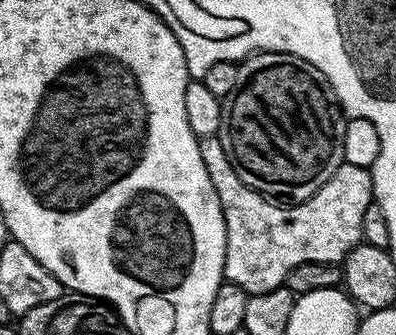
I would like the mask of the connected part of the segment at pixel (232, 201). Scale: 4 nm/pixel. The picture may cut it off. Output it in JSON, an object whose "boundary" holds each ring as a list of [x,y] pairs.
{"boundary":[[[220,138],[202,139],[200,144],[203,165],[207,165],[207,177],[211,177],[211,185],[215,185],[215,193],[219,197],[225,218],[225,279],[228,282],[239,285],[250,295],[267,293],[282,286],[287,273],[295,269],[295,265],[303,265],[307,261],[344,264],[346,257],[362,242],[363,213],[367,213],[367,205],[374,202],[373,172],[370,168],[342,162],[341,167],[335,169],[333,176],[310,199],[282,205],[272,198],[260,195],[258,191],[252,191],[243,182],[239,173],[235,173],[231,161],[227,161],[227,153],[223,153]]]}

